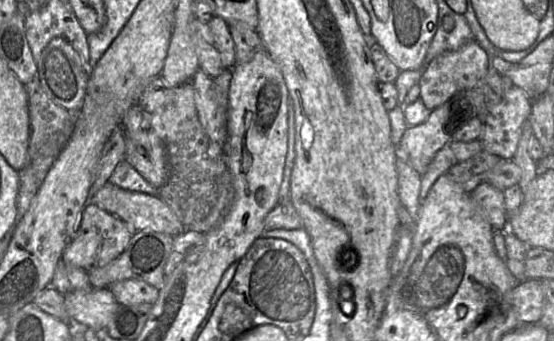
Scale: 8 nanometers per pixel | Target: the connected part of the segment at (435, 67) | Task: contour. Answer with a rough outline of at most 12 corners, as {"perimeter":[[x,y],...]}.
{"perimeter":[[476,40],[438,55],[419,81],[432,112],[477,86],[490,57]]}

